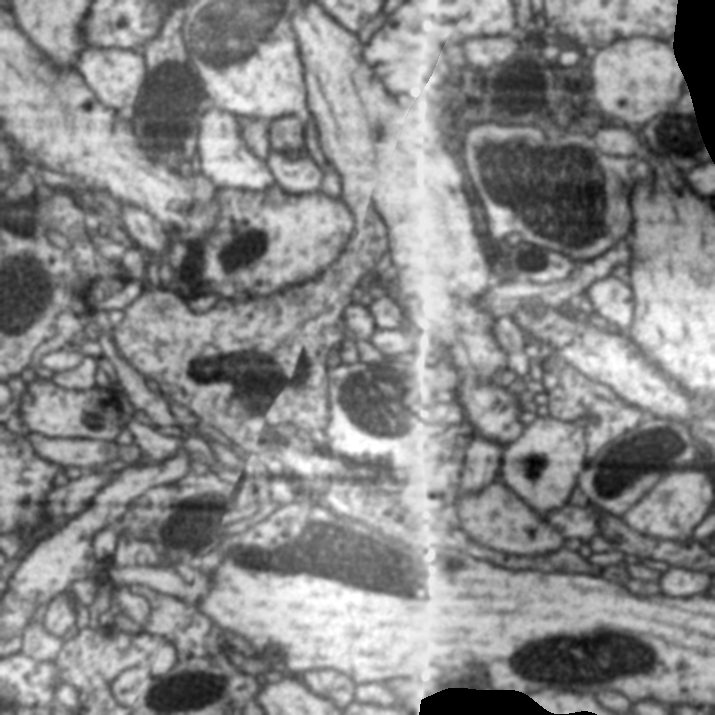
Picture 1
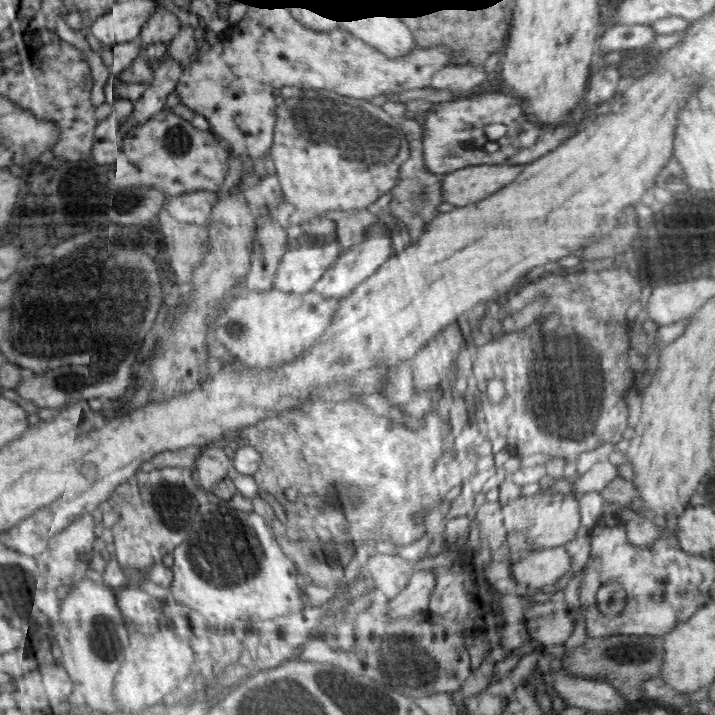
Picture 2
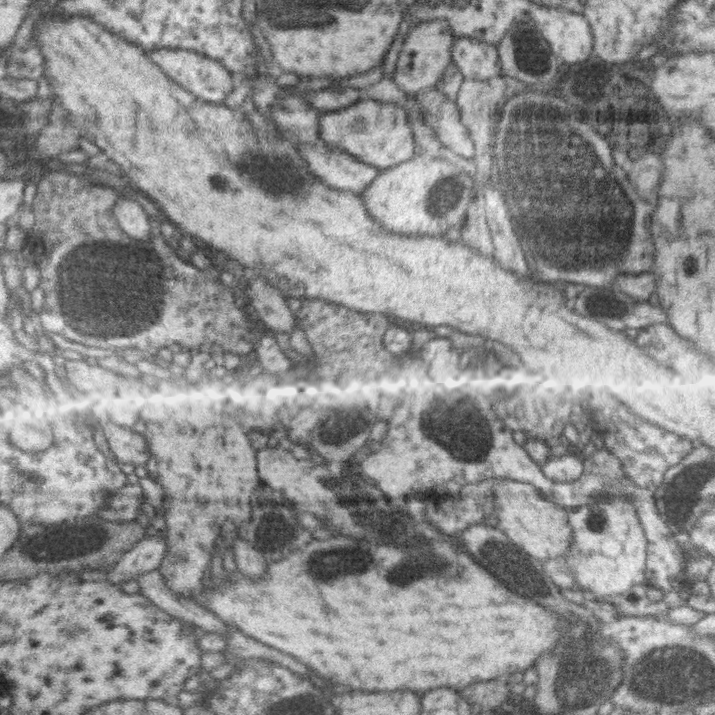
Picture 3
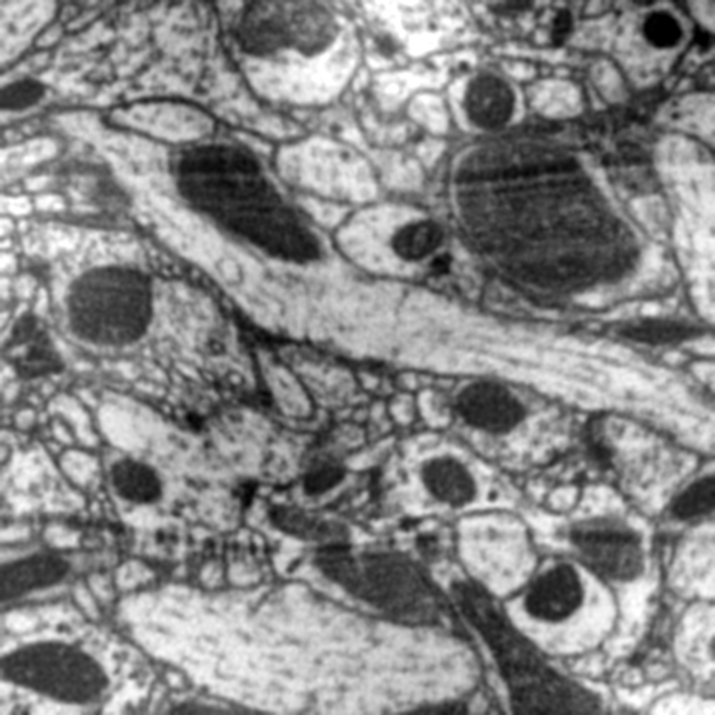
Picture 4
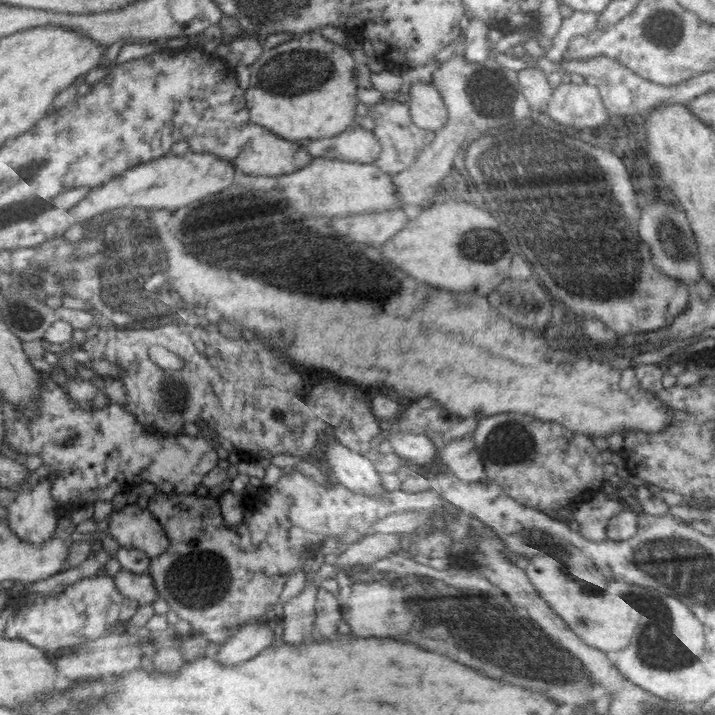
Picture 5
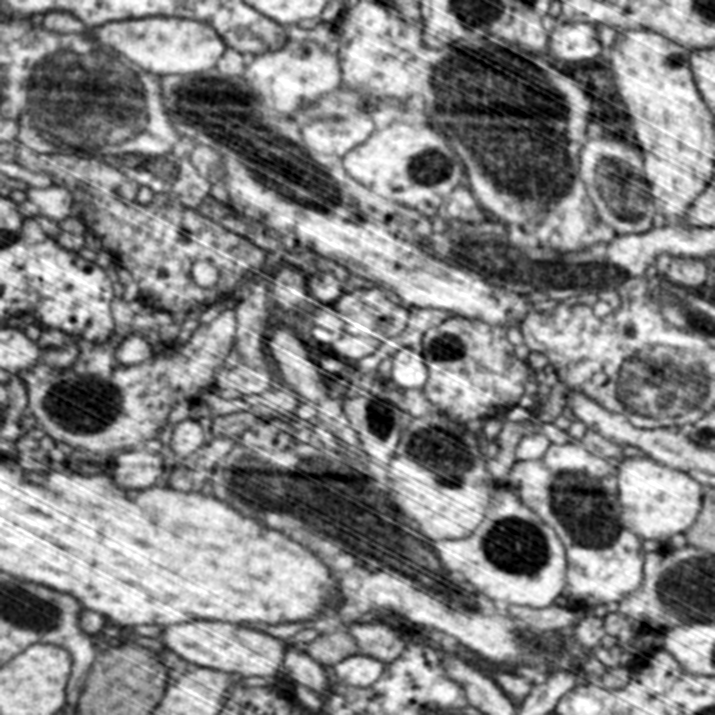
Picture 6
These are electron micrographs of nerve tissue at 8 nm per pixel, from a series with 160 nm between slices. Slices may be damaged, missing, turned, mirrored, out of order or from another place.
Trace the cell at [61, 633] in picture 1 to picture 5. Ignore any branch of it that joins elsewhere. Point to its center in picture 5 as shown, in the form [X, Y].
[218, 578]

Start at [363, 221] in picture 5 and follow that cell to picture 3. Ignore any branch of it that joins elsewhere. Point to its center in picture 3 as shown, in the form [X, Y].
[345, 174]

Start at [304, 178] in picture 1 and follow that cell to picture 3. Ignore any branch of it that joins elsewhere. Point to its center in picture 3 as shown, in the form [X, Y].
[378, 133]

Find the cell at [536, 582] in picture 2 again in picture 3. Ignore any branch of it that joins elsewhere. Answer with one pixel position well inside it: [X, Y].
[126, 446]

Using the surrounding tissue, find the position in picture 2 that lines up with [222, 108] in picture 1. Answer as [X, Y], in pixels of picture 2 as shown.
[373, 212]

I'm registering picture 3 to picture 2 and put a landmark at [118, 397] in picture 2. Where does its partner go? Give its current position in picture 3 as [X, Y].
[539, 279]

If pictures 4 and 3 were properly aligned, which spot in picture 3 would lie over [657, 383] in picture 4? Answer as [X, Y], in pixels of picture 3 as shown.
[632, 366]

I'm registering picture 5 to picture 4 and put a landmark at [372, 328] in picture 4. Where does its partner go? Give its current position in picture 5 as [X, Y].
[409, 352]

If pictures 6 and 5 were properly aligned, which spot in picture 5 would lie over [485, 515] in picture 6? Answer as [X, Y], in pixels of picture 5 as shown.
[638, 621]

